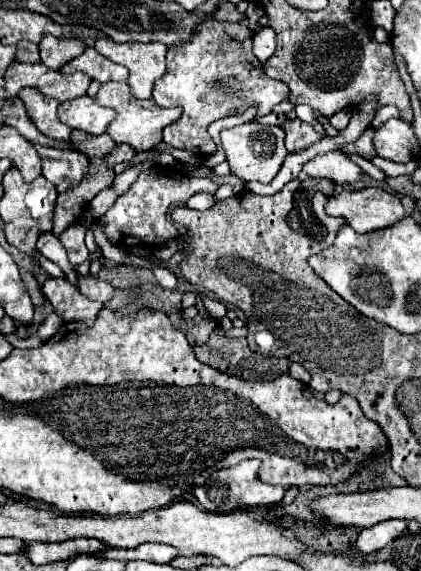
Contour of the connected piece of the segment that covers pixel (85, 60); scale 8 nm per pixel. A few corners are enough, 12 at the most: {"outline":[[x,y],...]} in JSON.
{"outline":[[93,47],[61,67],[101,83],[127,81],[129,69]]}

